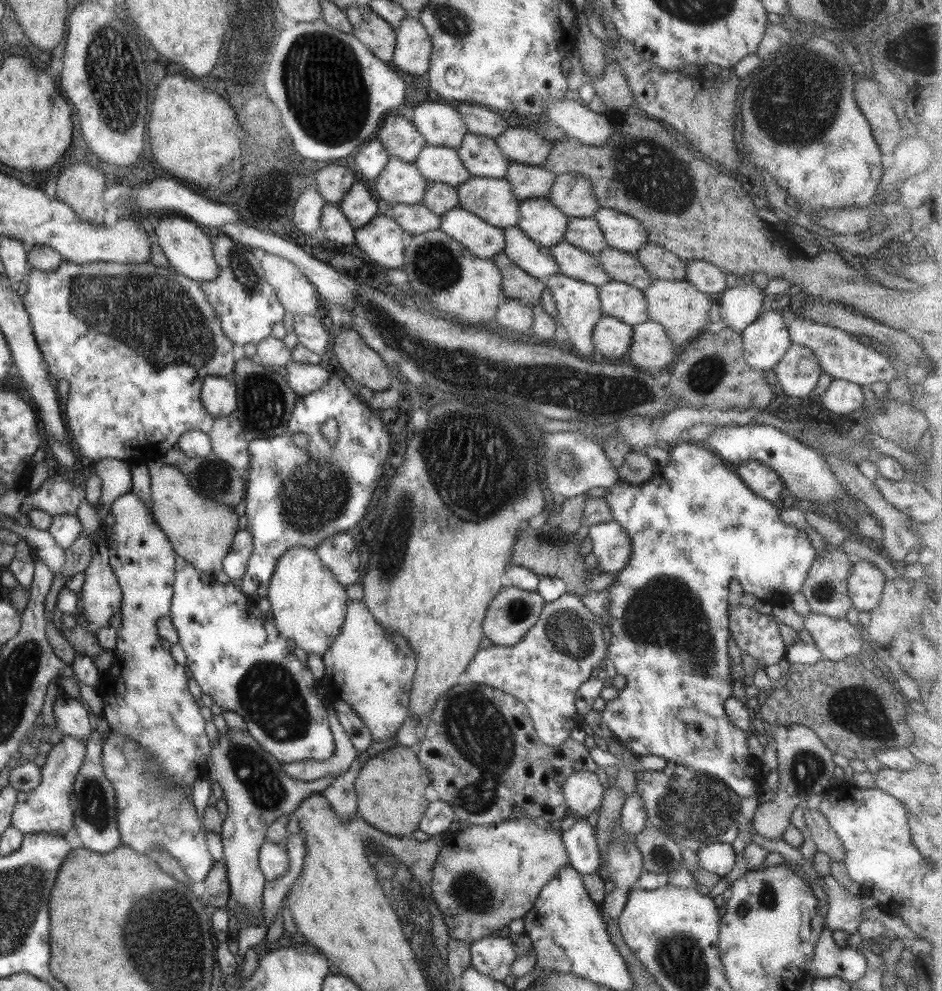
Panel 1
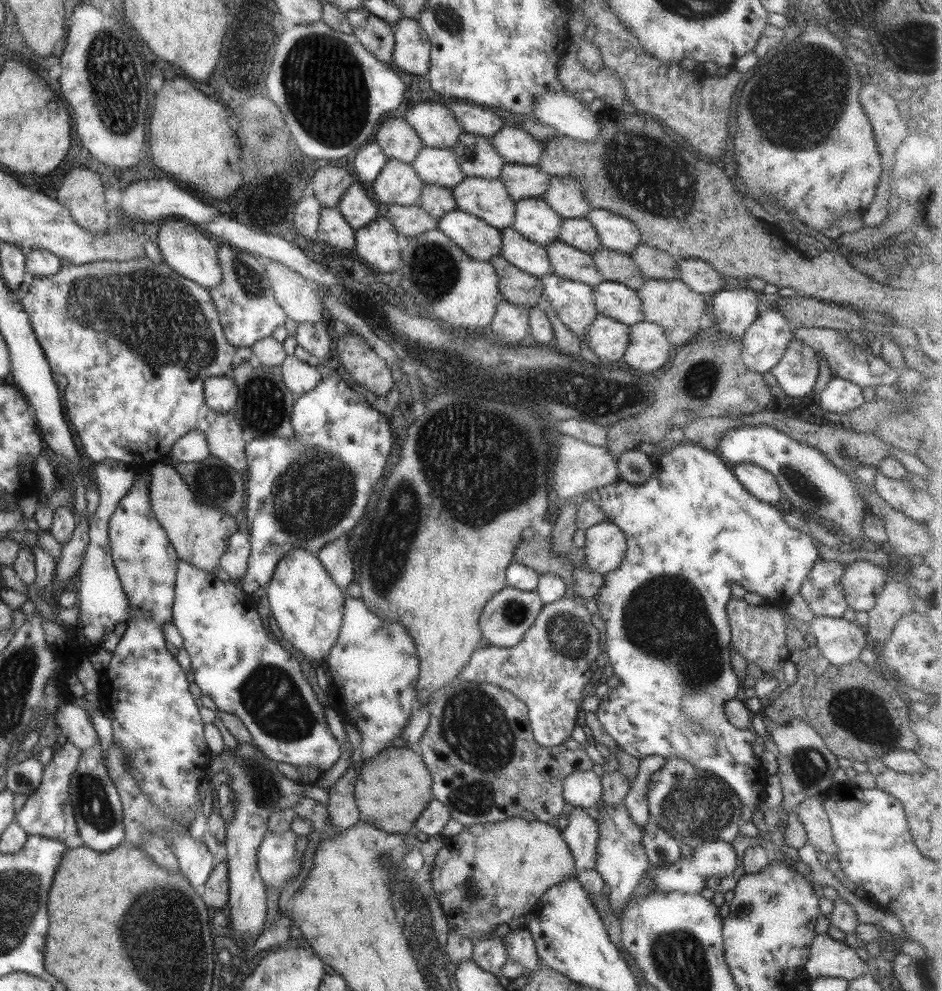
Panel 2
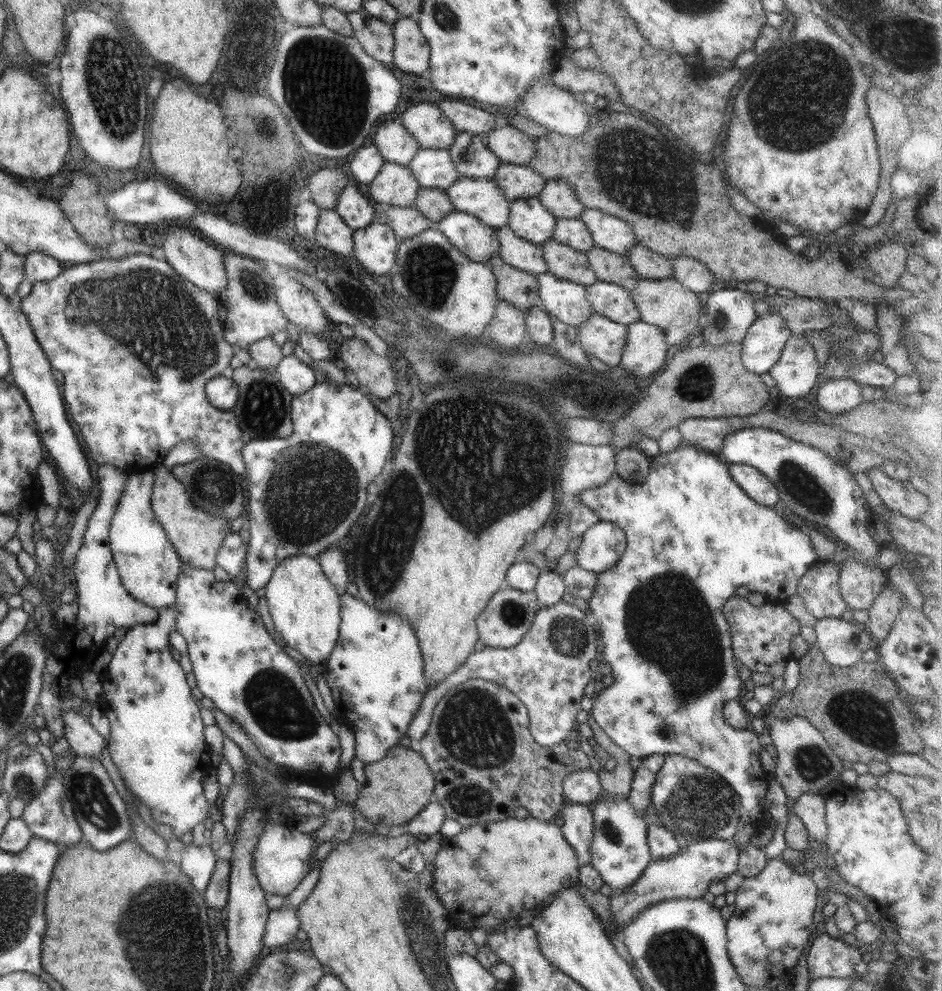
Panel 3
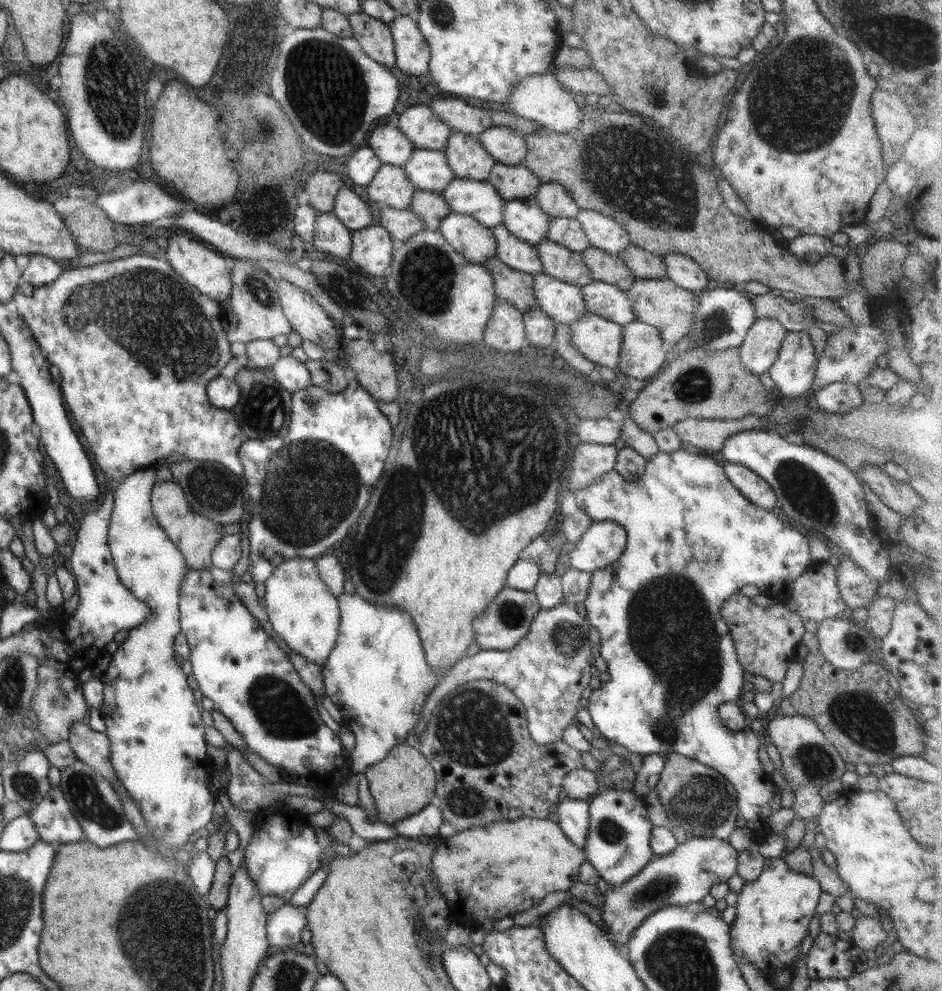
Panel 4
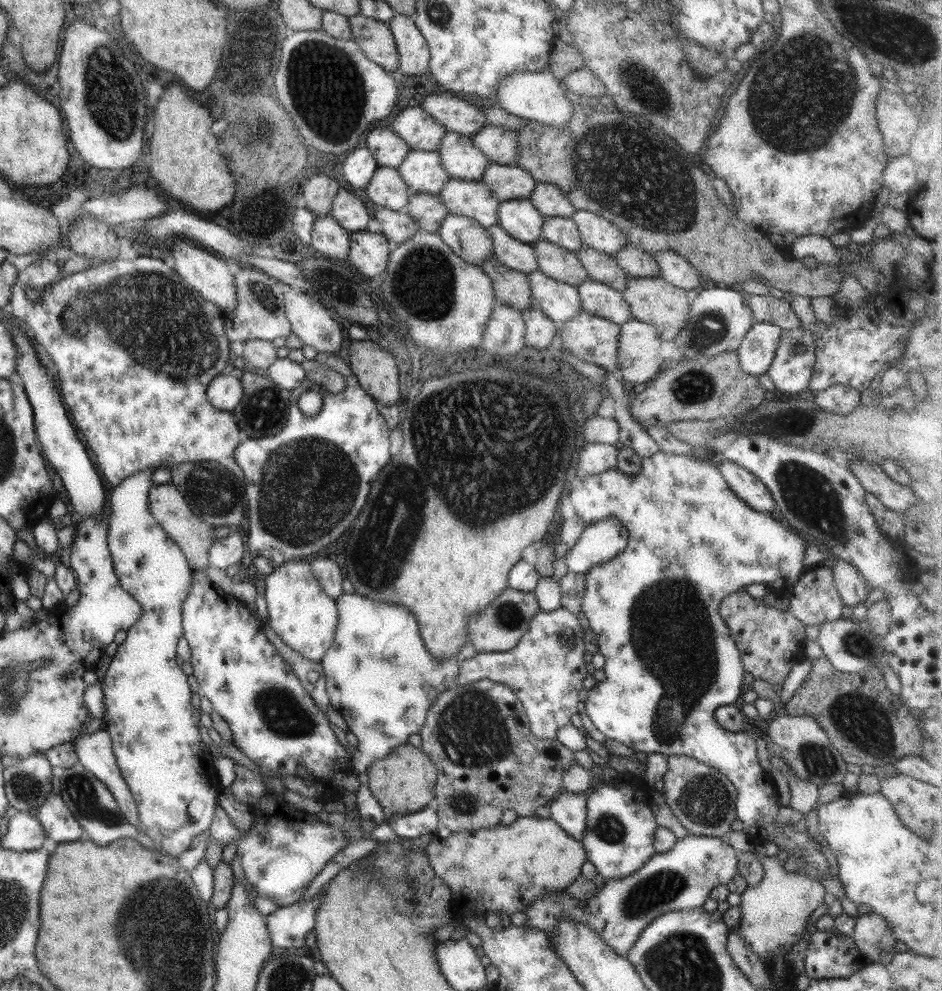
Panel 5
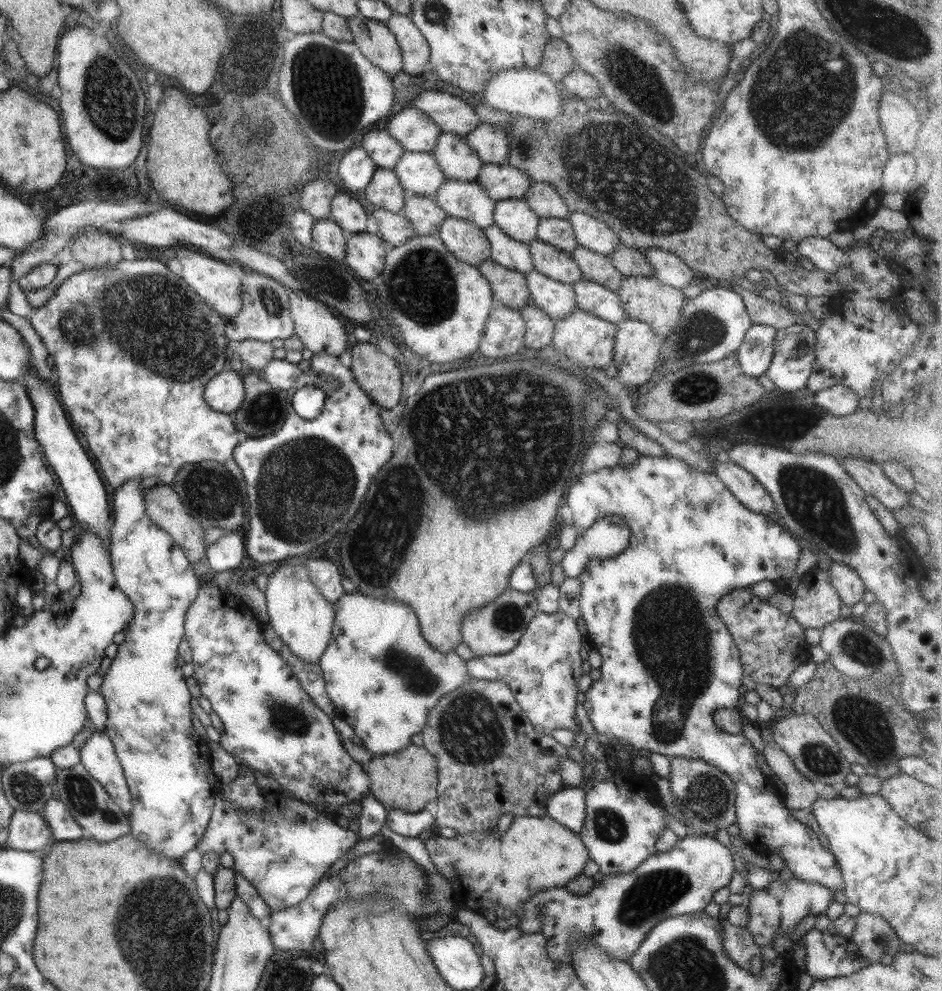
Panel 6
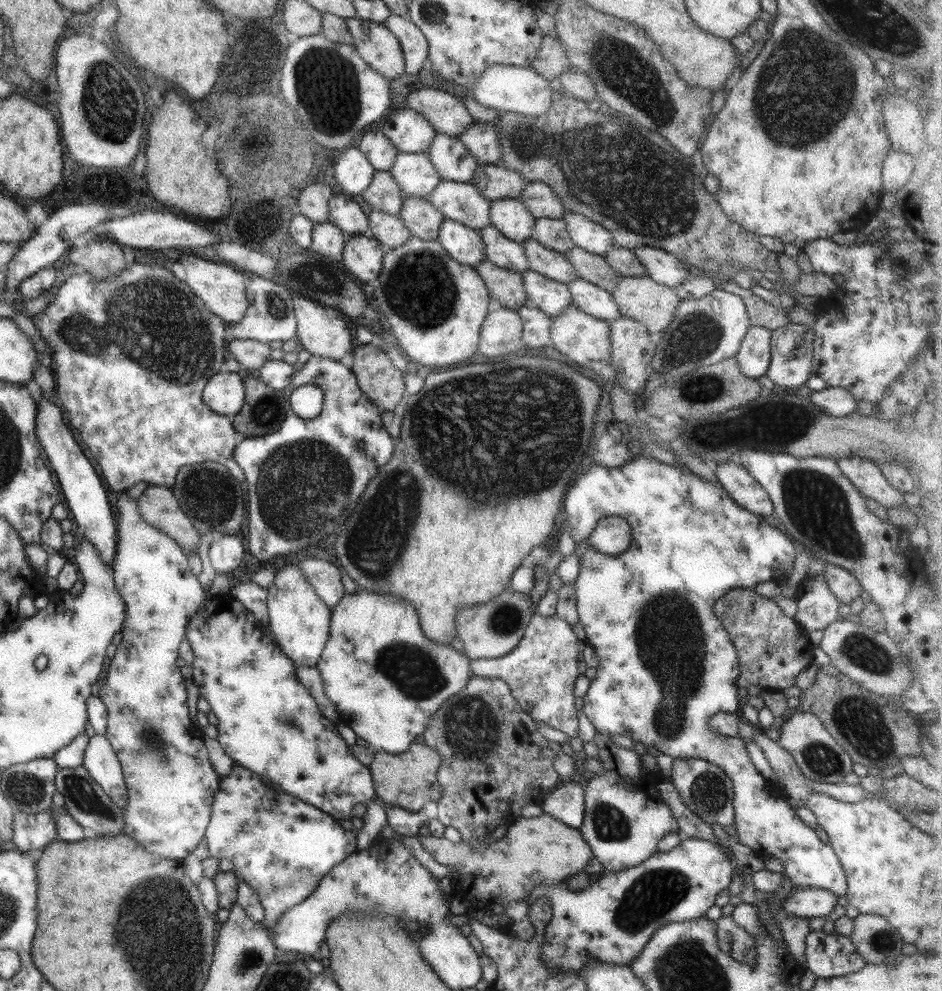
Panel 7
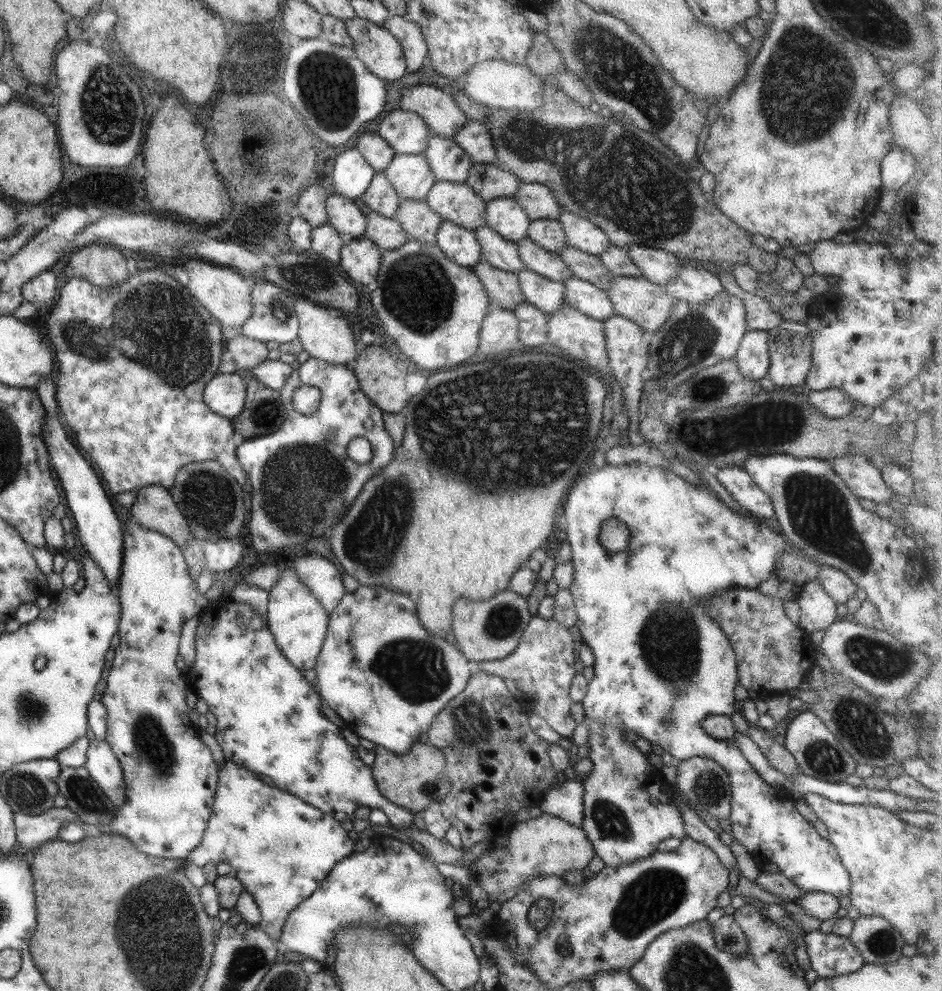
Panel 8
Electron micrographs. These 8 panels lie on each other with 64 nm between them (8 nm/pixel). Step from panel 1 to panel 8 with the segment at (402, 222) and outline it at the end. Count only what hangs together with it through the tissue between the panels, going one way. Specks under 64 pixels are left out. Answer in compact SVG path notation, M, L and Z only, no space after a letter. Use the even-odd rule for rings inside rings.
M375 212L366 216L366 228L362 237L381 251L391 251L400 248L407 242L407 233L391 217L383 217Z

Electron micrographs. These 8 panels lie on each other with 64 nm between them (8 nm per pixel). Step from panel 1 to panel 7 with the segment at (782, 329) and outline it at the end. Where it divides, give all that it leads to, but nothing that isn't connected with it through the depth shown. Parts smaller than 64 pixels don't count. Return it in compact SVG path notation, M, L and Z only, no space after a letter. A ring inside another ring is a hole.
M750 327L741 339L735 358L741 374L749 378L763 376L770 365L771 331L760 327Z

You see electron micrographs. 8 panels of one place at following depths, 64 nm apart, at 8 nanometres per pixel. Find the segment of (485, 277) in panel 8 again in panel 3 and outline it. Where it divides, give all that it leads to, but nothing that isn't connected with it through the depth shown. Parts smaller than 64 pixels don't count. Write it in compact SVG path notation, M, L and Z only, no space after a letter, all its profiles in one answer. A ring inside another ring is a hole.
M492 257L487 266L491 268L496 278L496 296L514 306L517 310L526 312L533 306L539 306L537 280L535 275L521 272L504 264L498 257Z

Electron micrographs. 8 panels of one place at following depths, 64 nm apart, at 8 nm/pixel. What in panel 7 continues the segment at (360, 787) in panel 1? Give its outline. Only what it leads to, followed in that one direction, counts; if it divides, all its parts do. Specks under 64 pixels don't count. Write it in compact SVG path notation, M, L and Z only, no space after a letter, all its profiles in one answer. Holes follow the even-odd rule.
M413 742L405 752L396 755L377 751L366 767L369 769L379 803L393 805L409 812L418 812L427 802L437 803L441 799L442 789L436 778L439 764L441 757L437 751L427 745Z

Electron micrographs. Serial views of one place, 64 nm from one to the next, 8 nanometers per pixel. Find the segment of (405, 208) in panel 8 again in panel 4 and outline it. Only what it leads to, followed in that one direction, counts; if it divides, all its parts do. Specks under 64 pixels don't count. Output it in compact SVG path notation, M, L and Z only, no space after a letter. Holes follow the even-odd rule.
M415 191L408 210L418 217L423 228L437 230L441 220L450 214L447 204L439 193Z

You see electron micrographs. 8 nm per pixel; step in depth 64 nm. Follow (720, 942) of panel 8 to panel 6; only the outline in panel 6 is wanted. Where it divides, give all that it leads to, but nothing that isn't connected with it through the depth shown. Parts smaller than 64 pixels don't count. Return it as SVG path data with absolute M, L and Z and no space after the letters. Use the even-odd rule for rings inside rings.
M721 919L722 950L739 968L759 974L762 968L762 956L755 941L751 939L745 927L731 925L727 919Z

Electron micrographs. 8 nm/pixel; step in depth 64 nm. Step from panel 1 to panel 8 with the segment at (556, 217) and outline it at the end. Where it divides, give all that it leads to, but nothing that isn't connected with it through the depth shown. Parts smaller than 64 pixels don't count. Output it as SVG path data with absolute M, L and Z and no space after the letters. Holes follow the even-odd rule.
M513 198L489 200L485 203L484 225L511 243L527 236L530 221Z

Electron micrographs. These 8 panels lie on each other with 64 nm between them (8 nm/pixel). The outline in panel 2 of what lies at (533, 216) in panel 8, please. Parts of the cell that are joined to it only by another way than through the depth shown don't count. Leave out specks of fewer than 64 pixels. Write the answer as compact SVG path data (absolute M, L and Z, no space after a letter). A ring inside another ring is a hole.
M551 177L541 199L561 219L583 219L591 210L580 192L579 184L570 177Z

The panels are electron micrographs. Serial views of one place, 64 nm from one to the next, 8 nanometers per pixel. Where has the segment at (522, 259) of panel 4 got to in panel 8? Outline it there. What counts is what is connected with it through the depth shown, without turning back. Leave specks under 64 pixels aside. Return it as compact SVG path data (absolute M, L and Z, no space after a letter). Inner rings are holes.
M487 226L477 228L474 234L480 247L480 263L512 273L525 268L519 261L515 243L508 242Z

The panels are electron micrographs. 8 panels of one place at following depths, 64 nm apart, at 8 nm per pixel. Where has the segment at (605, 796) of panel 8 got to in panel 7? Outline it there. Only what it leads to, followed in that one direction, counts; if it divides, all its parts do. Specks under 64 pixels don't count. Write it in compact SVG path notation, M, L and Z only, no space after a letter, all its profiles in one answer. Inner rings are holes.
M595 732L594 743L597 746L598 761L601 762L601 774L592 777L584 791L584 815L583 822L578 828L581 837L589 849L591 856L595 857L601 863L602 870L618 871L619 869L631 868L644 860L647 860L655 851L657 851L657 842L661 836L665 836L667 832L677 833L678 826L675 823L673 815L669 807L663 803L661 796L656 790L654 781L659 781L661 778L657 775L651 775L653 782L648 786L644 786L641 761L639 755L631 749L622 749L609 741L609 735L606 733L601 735Z

